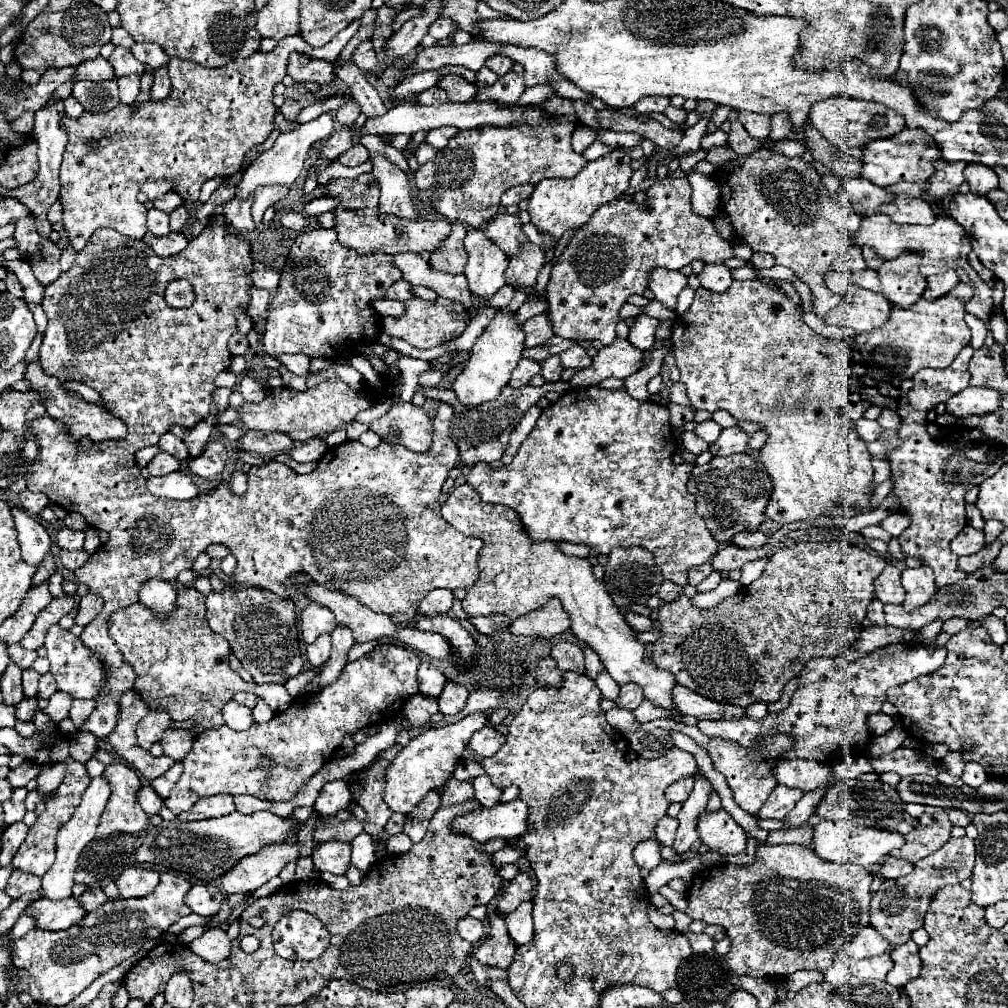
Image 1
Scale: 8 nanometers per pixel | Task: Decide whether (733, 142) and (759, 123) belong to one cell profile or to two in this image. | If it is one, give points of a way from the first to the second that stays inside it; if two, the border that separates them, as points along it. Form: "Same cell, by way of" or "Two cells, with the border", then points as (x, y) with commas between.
Two cells, with the border (738, 119), (741, 122), (741, 125), (744, 126), (744, 128), (746, 129), (746, 132), (750, 133), (750, 136), (752, 138), (765, 142)

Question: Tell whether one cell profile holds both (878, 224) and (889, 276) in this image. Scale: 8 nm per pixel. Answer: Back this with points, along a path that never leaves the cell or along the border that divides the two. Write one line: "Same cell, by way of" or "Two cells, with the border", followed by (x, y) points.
Two cells, with the border (884, 261), (893, 260), (902, 254), (919, 254), (921, 258), (919, 269), (926, 277)

